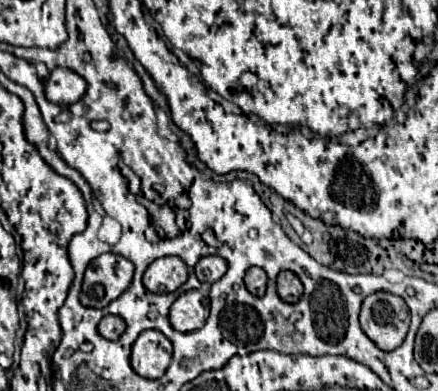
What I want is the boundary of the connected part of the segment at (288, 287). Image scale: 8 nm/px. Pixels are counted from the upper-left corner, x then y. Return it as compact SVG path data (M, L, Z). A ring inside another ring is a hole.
M282 271L278 275L278 295L286 303L298 303L302 297L302 283L292 271Z

